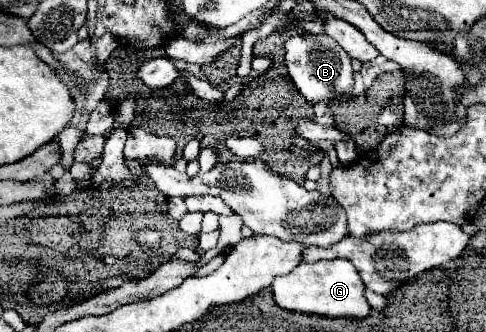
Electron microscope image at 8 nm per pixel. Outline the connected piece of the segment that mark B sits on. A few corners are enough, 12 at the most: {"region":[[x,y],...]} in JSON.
{"region":[[291,36],[285,64],[307,102],[353,94],[349,54],[329,36]]}

